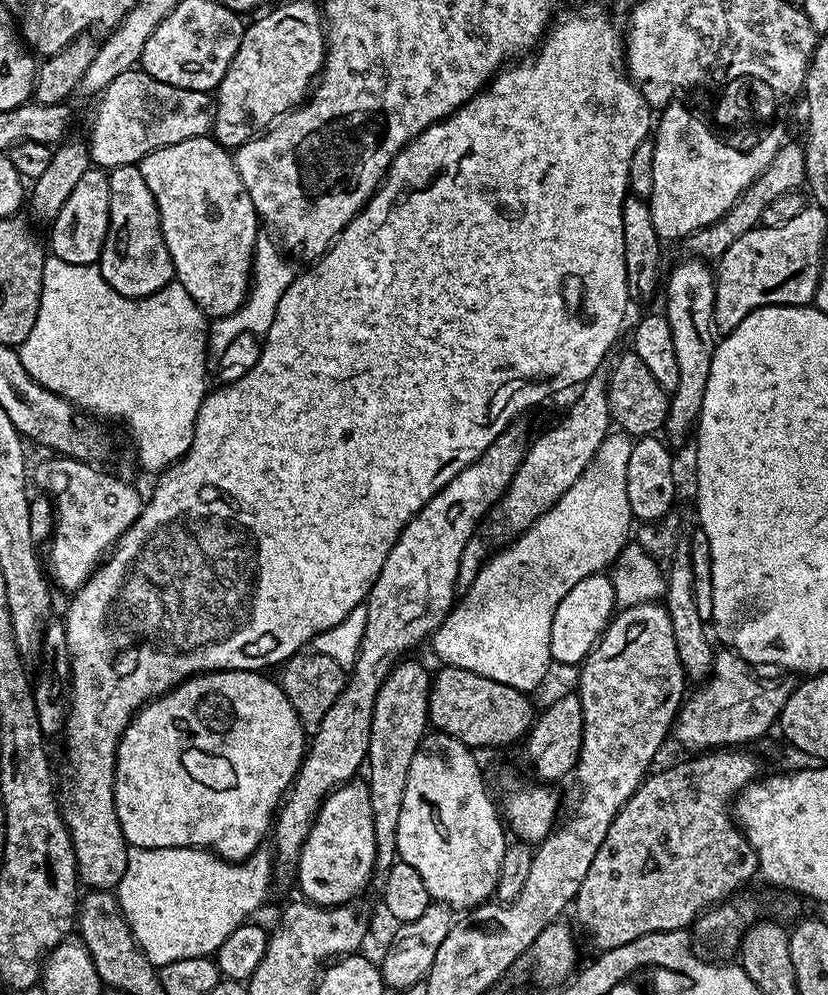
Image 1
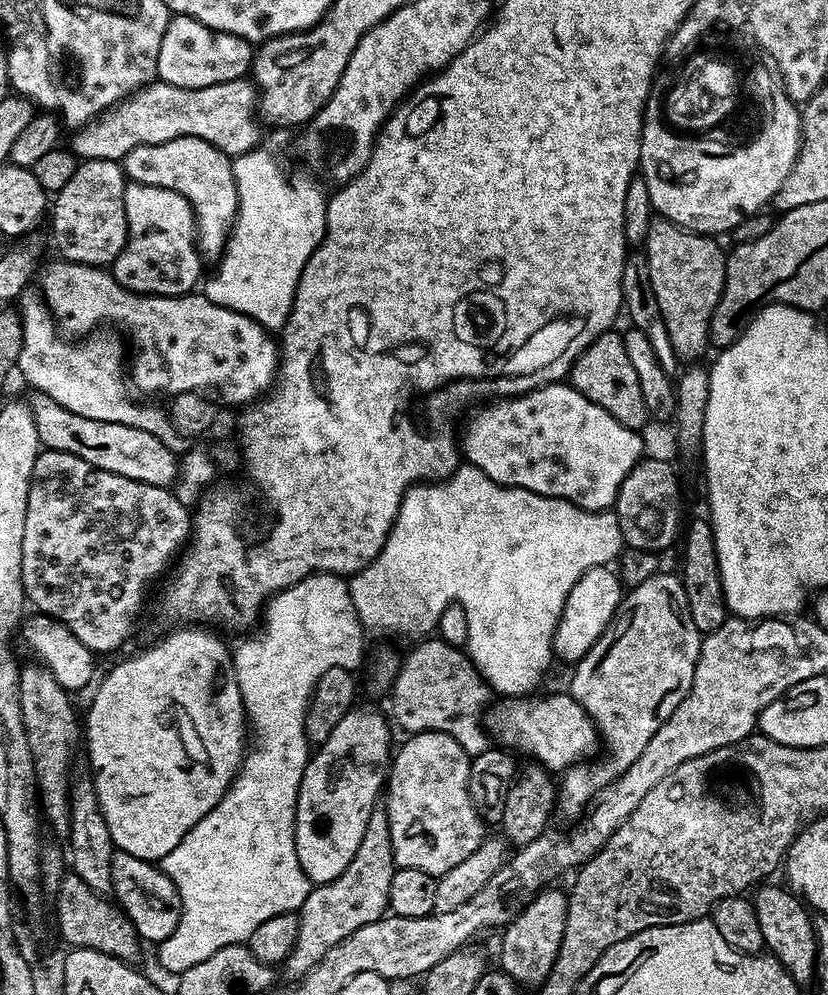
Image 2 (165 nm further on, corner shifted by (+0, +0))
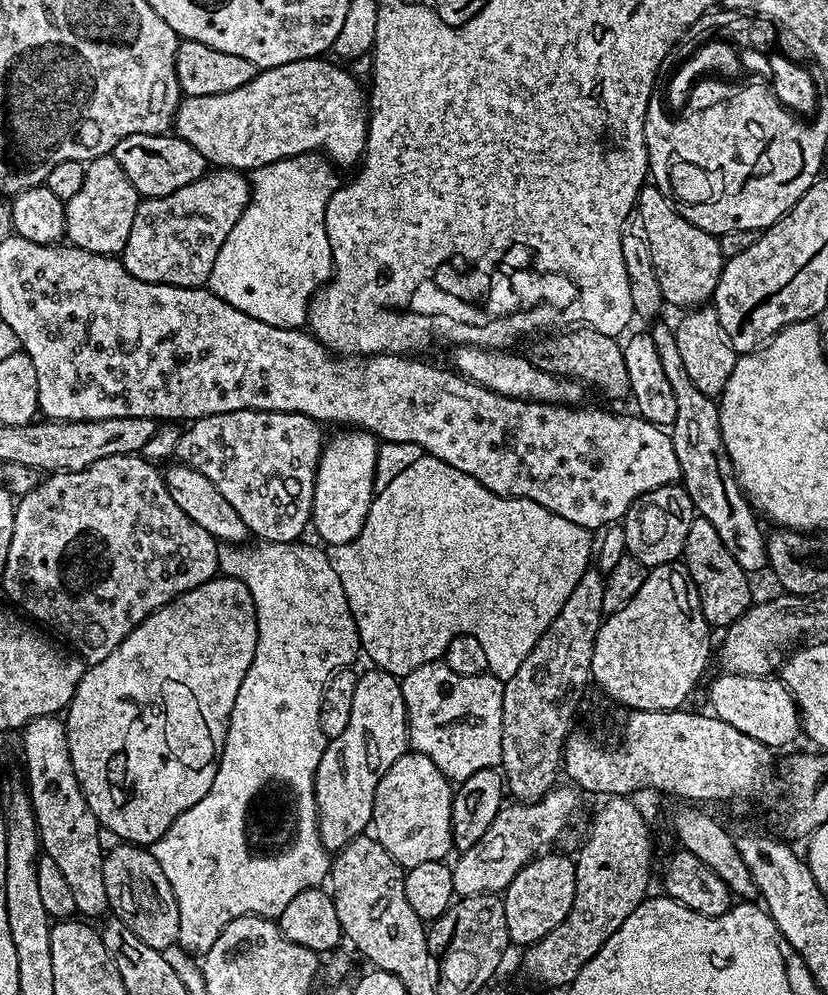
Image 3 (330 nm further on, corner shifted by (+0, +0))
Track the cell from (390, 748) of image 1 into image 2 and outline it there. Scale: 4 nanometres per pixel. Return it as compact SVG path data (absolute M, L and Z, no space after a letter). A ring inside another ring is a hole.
M378 806L370 814L370 822L366 822L366 834L354 858L350 858L350 866L346 866L338 878L315 885L300 907L298 938L284 960L282 971L291 978L303 976L309 968L318 966L318 962L326 958L326 950L350 938L354 930L362 930L362 926L370 926L370 922L385 915L389 911L390 878L394 878L396 870L396 859L390 842L388 810L387 807Z

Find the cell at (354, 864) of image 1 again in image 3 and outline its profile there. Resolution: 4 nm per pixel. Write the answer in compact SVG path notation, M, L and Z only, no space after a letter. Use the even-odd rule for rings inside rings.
M371 671L357 675L350 723L324 747L314 778L320 841L330 854L341 852L355 836L369 831L378 782L410 748L400 680L389 672Z

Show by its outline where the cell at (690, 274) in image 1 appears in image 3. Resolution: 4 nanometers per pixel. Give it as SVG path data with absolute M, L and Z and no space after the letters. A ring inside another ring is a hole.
M645 183L636 199L635 211L642 214L646 225L646 238L650 241L650 258L654 262L654 274L662 289L665 305L691 310L707 305L716 293L718 278L724 269L725 257L720 249L720 241L711 232L694 226L682 214L678 214L675 203L668 193L656 187L655 183Z

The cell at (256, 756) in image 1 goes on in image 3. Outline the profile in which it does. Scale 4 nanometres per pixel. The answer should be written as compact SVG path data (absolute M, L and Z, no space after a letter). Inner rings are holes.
M221 575L219 578L208 580L194 590L183 592L177 600L172 600L165 608L151 612L114 651L106 654L106 658L102 658L102 662L85 667L84 676L78 682L78 690L66 709L66 727L70 762L74 766L74 774L101 828L114 830L114 834L118 834L118 838L122 838L127 843L151 846L155 840L162 838L162 834L166 834L166 830L170 830L178 814L190 810L190 806L194 806L196 802L206 797L218 772L220 755L228 733L230 714L234 710L234 698L238 698L238 686L242 686L242 678L246 678L246 670L250 670L250 662L254 658L257 642L256 611L250 590L246 590L242 581Z

